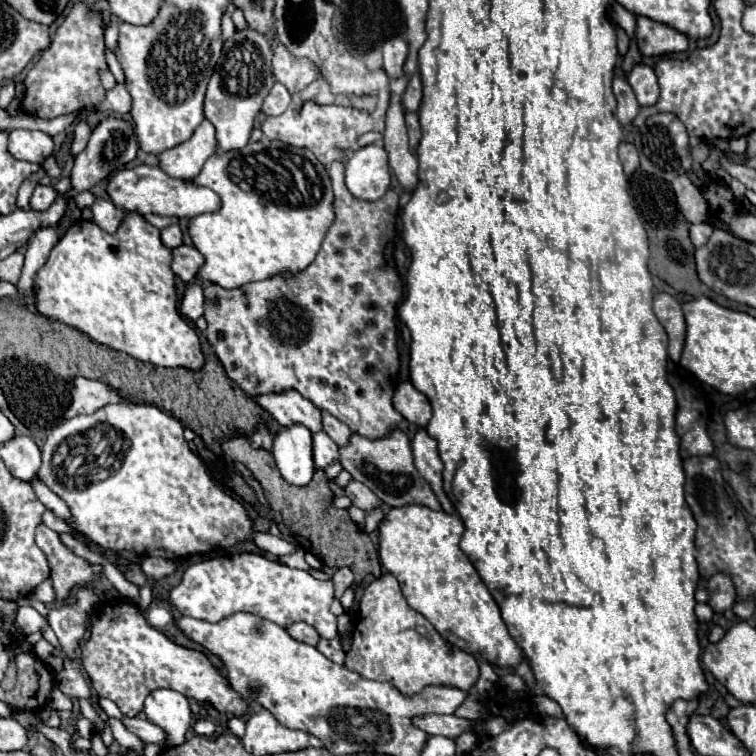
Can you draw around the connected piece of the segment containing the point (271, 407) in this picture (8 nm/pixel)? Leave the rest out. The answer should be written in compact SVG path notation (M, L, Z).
M288 390L284 394L266 394L258 396L256 402L274 416L282 426L292 426L292 422L306 426L310 432L320 432L320 410L306 398L302 398L296 390Z

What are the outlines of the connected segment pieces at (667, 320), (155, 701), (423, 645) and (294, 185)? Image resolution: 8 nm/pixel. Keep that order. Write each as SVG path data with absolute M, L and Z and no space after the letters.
M660 292L654 296L654 314L670 338L668 356L674 362L678 362L682 348L684 348L684 338L686 338L686 324L684 324L682 306L670 294Z
M170 688L154 690L144 702L144 714L168 734L168 746L180 746L186 740L184 734L192 724L192 712L184 694Z
M382 574L364 590L360 618L352 648L346 654L348 670L370 680L390 682L406 696L414 696L426 686L452 686L466 692L474 688L476 678L480 676L478 660L440 638L434 626L422 614L414 612L392 574Z
M262 138L260 142L248 142L248 146L242 150L216 152L192 182L212 188L222 198L222 208L214 214L200 214L192 218L188 232L194 246L206 258L200 278L210 280L226 290L274 276L290 276L308 268L334 222L334 194L326 168L310 150L294 148L280 140Z

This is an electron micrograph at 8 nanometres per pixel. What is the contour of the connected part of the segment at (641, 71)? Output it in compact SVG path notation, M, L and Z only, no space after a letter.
M634 66L634 70L626 76L628 84L632 86L640 106L652 106L658 96L660 96L660 88L658 88L658 80L656 80L656 74L650 66Z

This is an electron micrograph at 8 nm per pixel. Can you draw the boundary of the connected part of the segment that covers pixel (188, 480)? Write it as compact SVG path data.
M108 404L108 406L102 406L100 410L92 412L92 414L80 414L80 416L74 416L70 420L64 420L62 424L58 424L50 436L46 438L44 446L42 446L42 466L38 470L38 476L40 480L52 490L56 492L70 508L70 522L76 530L80 530L84 536L88 536L90 540L94 540L96 544L104 546L104 548L110 548L110 550L120 550L120 552L134 552L134 554L142 554L142 556L160 557L166 560L176 561L183 559L190 554L204 554L204 552L210 552L214 548L228 548L228 546L234 546L242 540L252 540L260 550L264 552L270 552L274 556L284 556L284 554L294 554L298 548L290 548L290 544L282 538L276 538L272 534L264 534L264 532L252 532L252 522L246 514L246 508L244 504L230 496L228 492L224 492L222 488L218 488L212 478L208 476L208 472L204 470L204 464L202 460L190 450L189 443L184 440L184 434L182 434L182 424L168 416L166 412L158 410L156 406L146 406L146 404Z

